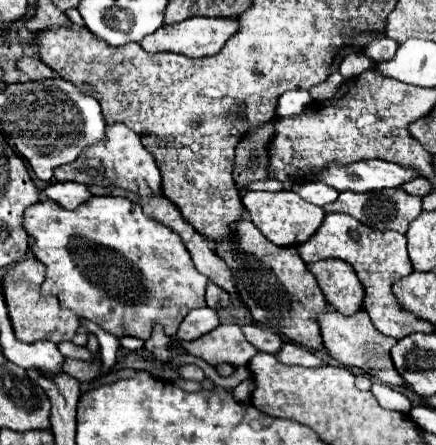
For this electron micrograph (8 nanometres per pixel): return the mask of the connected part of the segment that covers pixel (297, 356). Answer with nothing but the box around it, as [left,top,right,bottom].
[277,342,325,368]

